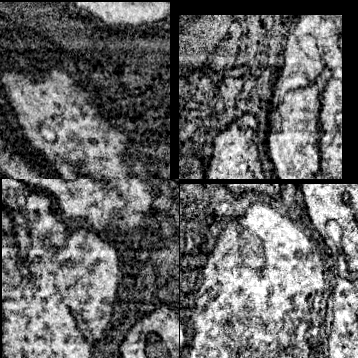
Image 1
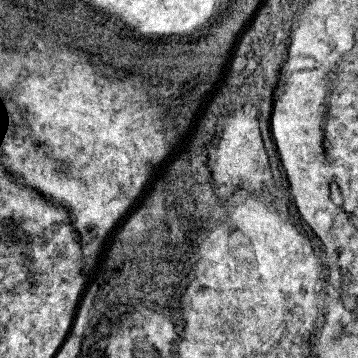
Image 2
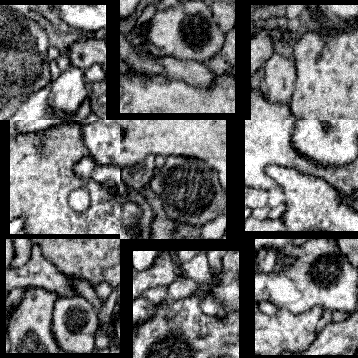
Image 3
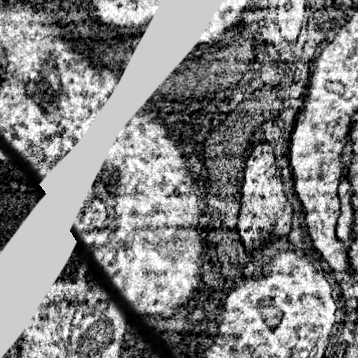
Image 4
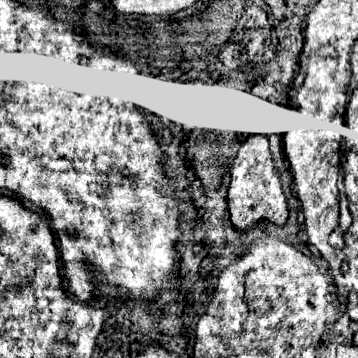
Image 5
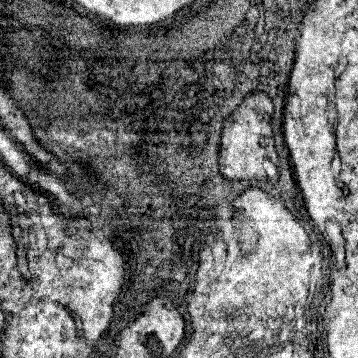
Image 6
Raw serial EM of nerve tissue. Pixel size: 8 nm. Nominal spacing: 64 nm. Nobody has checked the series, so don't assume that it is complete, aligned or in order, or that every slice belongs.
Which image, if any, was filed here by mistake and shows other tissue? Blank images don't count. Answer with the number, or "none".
3

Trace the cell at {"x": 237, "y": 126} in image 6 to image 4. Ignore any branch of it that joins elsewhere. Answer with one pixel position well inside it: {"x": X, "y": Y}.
{"x": 263, "y": 210}

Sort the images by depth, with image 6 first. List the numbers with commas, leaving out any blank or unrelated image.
6, 1, 2, 5, 4

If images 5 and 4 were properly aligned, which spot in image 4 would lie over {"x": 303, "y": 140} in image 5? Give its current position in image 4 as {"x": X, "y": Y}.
{"x": 304, "y": 149}

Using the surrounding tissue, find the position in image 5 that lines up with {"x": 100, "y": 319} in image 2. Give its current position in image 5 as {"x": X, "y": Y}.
{"x": 110, "y": 344}

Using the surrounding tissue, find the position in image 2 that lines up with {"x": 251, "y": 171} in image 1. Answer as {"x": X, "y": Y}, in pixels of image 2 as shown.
{"x": 254, "y": 150}

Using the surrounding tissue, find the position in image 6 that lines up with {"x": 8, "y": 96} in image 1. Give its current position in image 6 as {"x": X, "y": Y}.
{"x": 17, "y": 95}

